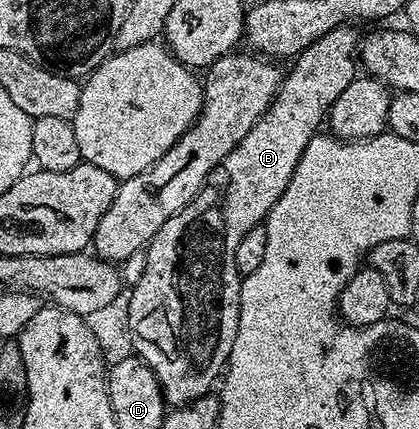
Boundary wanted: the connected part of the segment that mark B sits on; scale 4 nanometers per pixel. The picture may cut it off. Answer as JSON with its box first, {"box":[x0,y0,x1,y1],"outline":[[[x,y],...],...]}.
{"box":[127,25,359,408],"outline":[[[353,25],[331,29],[331,33],[323,33],[323,37],[319,37],[306,51],[301,52],[300,55],[292,60],[293,68],[289,72],[287,70],[284,72],[277,89],[277,96],[273,98],[269,108],[259,117],[259,121],[255,121],[255,125],[251,125],[251,133],[247,133],[247,137],[243,137],[243,141],[239,141],[239,145],[235,145],[235,149],[231,149],[231,153],[227,153],[227,157],[223,157],[223,161],[219,161],[217,168],[205,180],[205,185],[201,188],[201,192],[182,211],[175,213],[175,217],[171,217],[163,225],[163,229],[159,229],[159,233],[155,233],[155,237],[150,241],[145,251],[147,269],[143,269],[143,277],[139,277],[139,281],[132,284],[130,290],[133,292],[129,295],[129,309],[127,308],[129,329],[133,338],[133,350],[136,358],[142,359],[153,370],[161,386],[161,392],[166,404],[170,408],[183,407],[186,403],[194,403],[199,397],[210,394],[214,390],[215,384],[222,378],[229,361],[229,354],[235,345],[237,330],[239,329],[241,280],[243,277],[235,269],[235,248],[239,245],[239,240],[247,234],[247,229],[262,226],[265,220],[269,218],[269,210],[275,205],[275,201],[279,201],[283,189],[287,189],[287,185],[295,173],[295,165],[299,165],[299,157],[303,157],[303,149],[307,149],[307,145],[312,141],[314,135],[322,130],[323,120],[328,116],[329,108],[343,89],[347,88],[347,85],[351,85],[353,79],[358,74],[359,35],[357,39],[357,29]]]}

